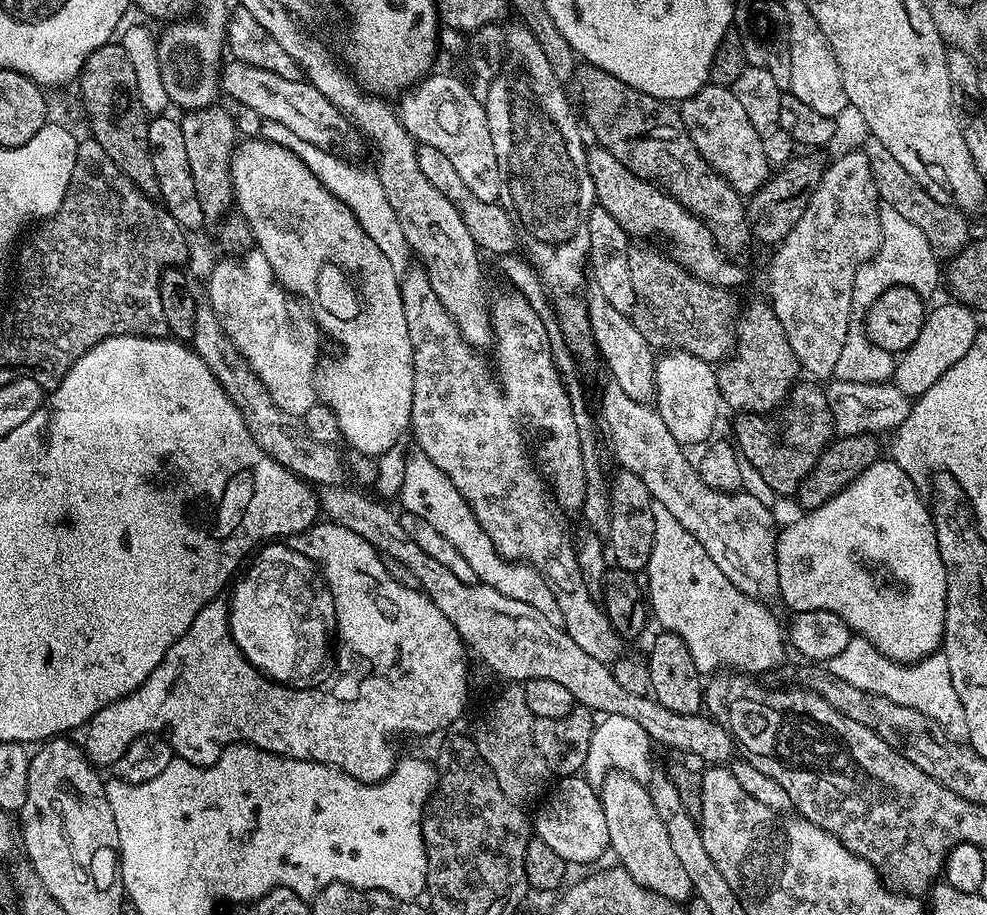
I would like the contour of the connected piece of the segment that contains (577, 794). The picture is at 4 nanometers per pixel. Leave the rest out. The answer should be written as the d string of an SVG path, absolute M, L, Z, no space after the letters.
M583 775L566 776L555 781L556 789L552 792L552 797L539 805L540 813L534 816L534 836L535 839L546 842L546 846L551 846L570 866L576 864L592 864L605 851L609 851L608 831L606 830L606 810L602 810L602 802L597 789L589 784Z

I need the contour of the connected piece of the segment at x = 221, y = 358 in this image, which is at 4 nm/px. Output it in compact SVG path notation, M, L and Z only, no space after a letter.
M207 302L196 305L194 334L190 344L200 355L202 362L210 366L210 372L214 374L214 378L218 378L222 390L226 390L234 406L238 406L254 442L258 442L258 446L262 446L262 450L266 450L270 458L274 458L282 466L286 466L286 470L290 470L295 476L301 476L314 486L340 486L345 483L346 460L340 457L339 447L318 442L318 438L308 433L301 417L286 414L276 405L266 386L262 386L258 374L254 374L244 355L226 334L218 314Z

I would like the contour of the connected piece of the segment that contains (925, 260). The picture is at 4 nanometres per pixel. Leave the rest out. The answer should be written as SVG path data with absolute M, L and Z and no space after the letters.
M883 205L880 209L880 234L879 250L871 260L860 264L855 272L851 302L853 311L858 314L867 313L868 308L881 296L880 290L896 284L898 280L915 282L917 285L926 282L926 274L930 268L932 256L928 256L928 251L932 248L924 232L888 205Z

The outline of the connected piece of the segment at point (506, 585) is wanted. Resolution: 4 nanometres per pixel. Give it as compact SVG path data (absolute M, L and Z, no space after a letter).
M419 448L413 449L406 460L406 474L398 495L398 502L401 502L401 509L404 512L426 518L426 522L434 530L438 530L448 542L454 545L455 549L462 554L462 558L470 563L477 581L490 585L508 598L526 602L527 605L532 603L532 586L538 584L532 576L540 573L541 569L528 562L510 561L498 555L497 548L474 516L469 503L450 482L448 476L434 466L430 458L426 458L426 454Z

